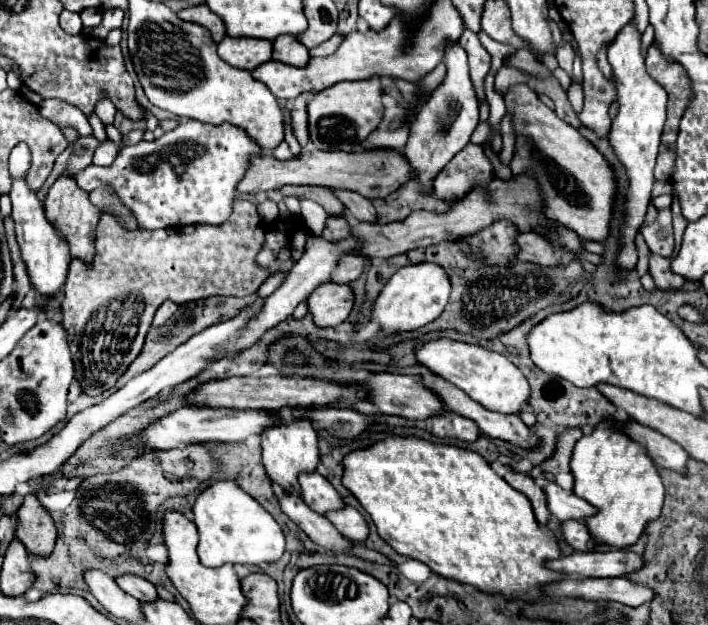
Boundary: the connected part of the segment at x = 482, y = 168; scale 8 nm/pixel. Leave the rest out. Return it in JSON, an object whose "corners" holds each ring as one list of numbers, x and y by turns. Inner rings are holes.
{"corners":[[468,144,438,172,438,178,434,180,434,192,444,200,462,198,472,186,488,184,490,180,492,164,484,156,482,146]]}

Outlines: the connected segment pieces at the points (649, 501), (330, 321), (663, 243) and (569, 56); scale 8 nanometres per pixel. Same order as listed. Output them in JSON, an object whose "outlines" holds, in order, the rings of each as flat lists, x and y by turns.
{"outlines":[[[608,422,598,424,590,436,582,436,576,442,570,470,574,476,574,494,596,508,596,514,584,520,596,542,630,548,642,536,646,522,658,518,662,510,664,486,654,462,640,444,614,430]],[[326,282,318,286,308,298,308,310,316,326,338,326,354,308,354,292,348,284]],[[670,208,658,210,658,218,642,228,642,236,650,248,652,254,660,256,672,256,674,252,674,238,672,238,672,218]],[[560,44,556,50,556,60,560,64,560,68,572,76,572,60,574,60,574,50,570,44]]]}

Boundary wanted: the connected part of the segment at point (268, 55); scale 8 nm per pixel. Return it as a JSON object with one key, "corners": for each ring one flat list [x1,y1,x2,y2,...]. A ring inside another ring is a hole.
{"corners":[[226,36,218,44,218,54,222,60,236,68,254,70,256,66,272,60,272,42,258,38,234,38]]}

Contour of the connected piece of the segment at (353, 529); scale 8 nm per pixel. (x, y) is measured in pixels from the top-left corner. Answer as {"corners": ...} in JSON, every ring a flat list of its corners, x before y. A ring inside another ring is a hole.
{"corners":[[342,506,338,510,330,510,330,512,326,512,326,518,334,524,334,528,338,528,338,532,344,538,348,538,352,542,364,542,368,536,366,520,352,506]]}

